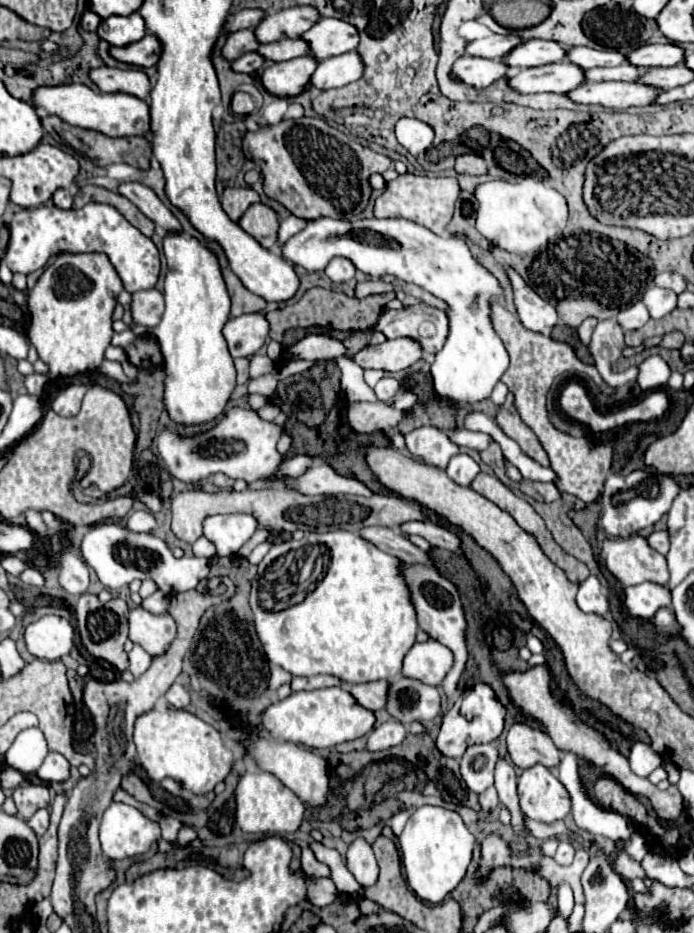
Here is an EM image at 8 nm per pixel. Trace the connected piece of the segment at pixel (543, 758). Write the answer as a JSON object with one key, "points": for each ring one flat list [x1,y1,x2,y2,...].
{"points":[[514,723,506,735,506,745,508,745,508,755,512,763,520,769,534,767,542,763,544,767,556,767,560,757,558,749,552,743,552,739,540,731,532,729,524,723]]}

